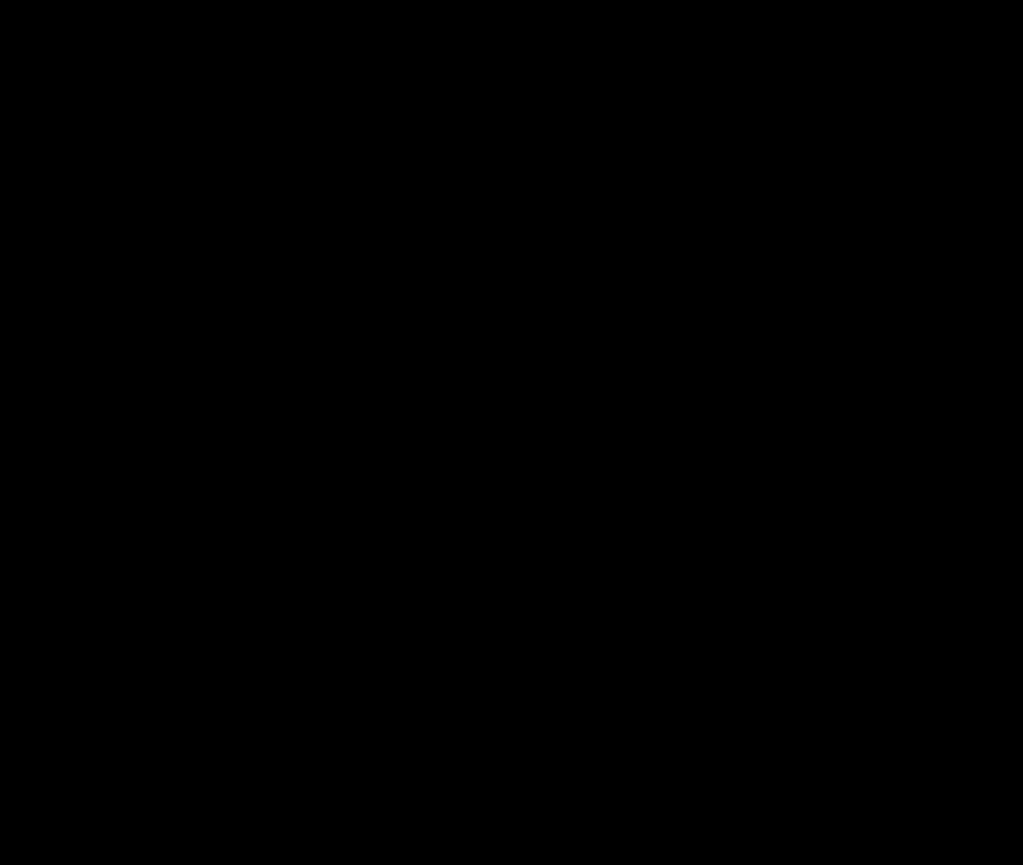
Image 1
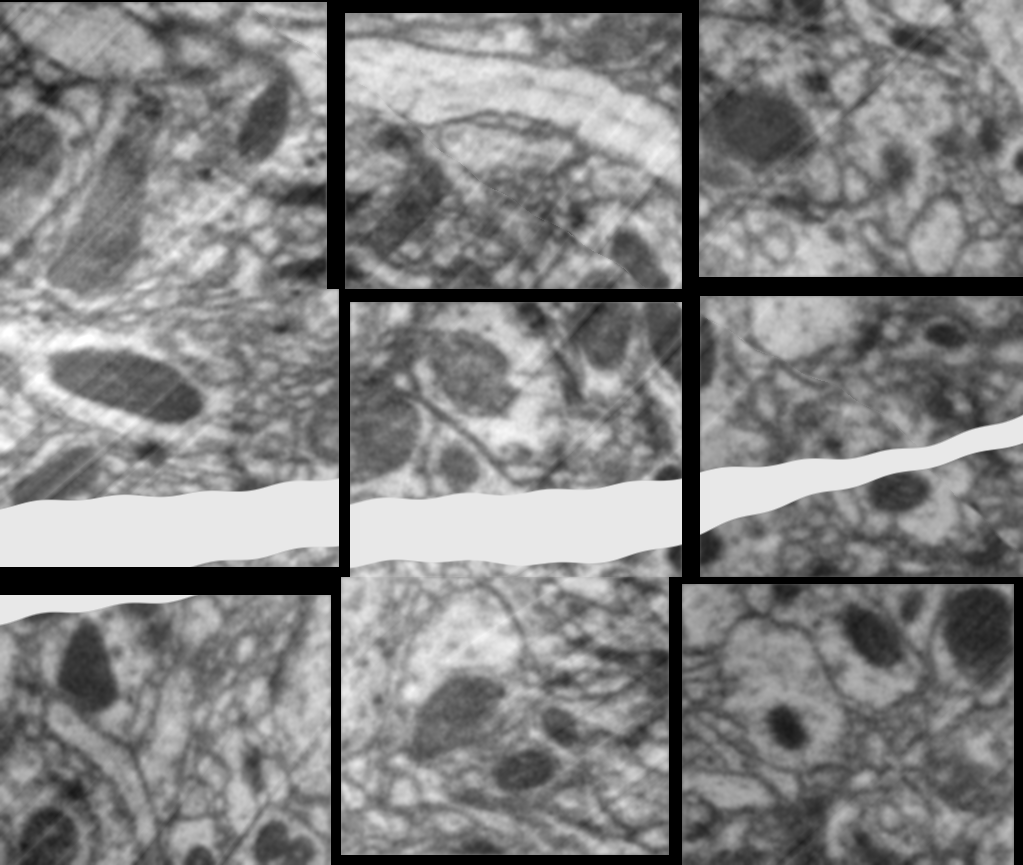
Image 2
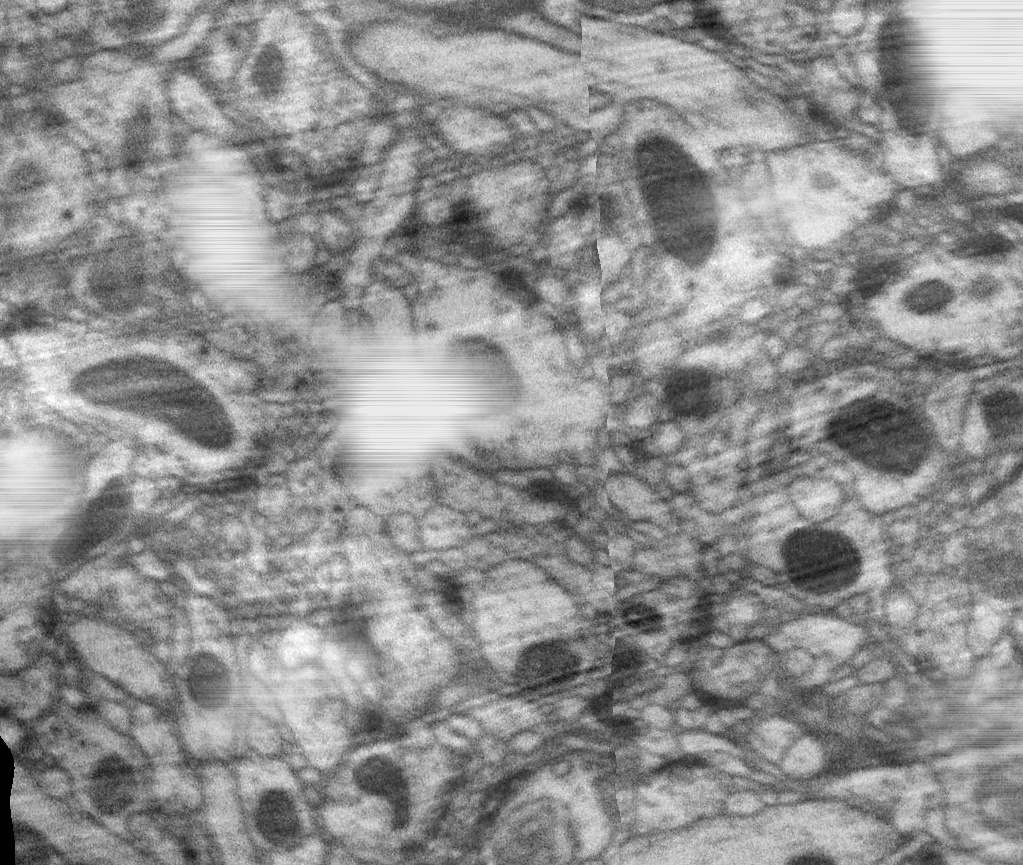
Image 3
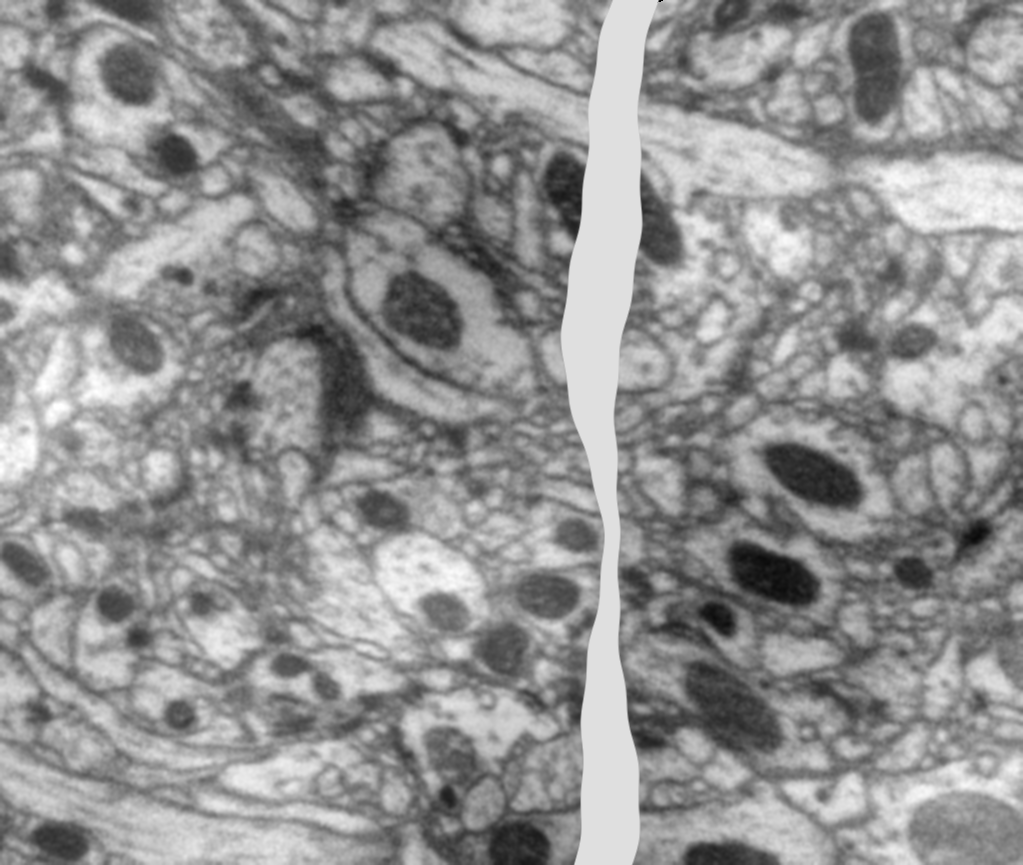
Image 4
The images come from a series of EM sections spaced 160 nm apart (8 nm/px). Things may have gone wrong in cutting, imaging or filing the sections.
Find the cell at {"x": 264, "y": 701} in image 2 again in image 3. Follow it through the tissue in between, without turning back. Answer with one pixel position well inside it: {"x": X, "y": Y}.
{"x": 302, "y": 641}

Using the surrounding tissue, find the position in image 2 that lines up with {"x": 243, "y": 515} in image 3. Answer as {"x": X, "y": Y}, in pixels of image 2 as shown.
{"x": 220, "y": 474}

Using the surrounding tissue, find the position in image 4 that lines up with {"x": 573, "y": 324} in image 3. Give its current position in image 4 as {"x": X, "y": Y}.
{"x": 507, "y": 281}

